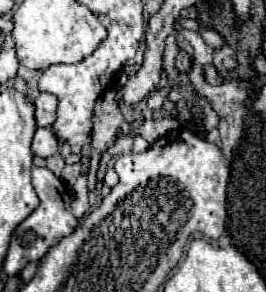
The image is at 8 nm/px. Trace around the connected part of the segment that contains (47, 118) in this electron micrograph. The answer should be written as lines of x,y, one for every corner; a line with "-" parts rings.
39,94
33,102
37,126
51,126
57,114
57,98
53,94

